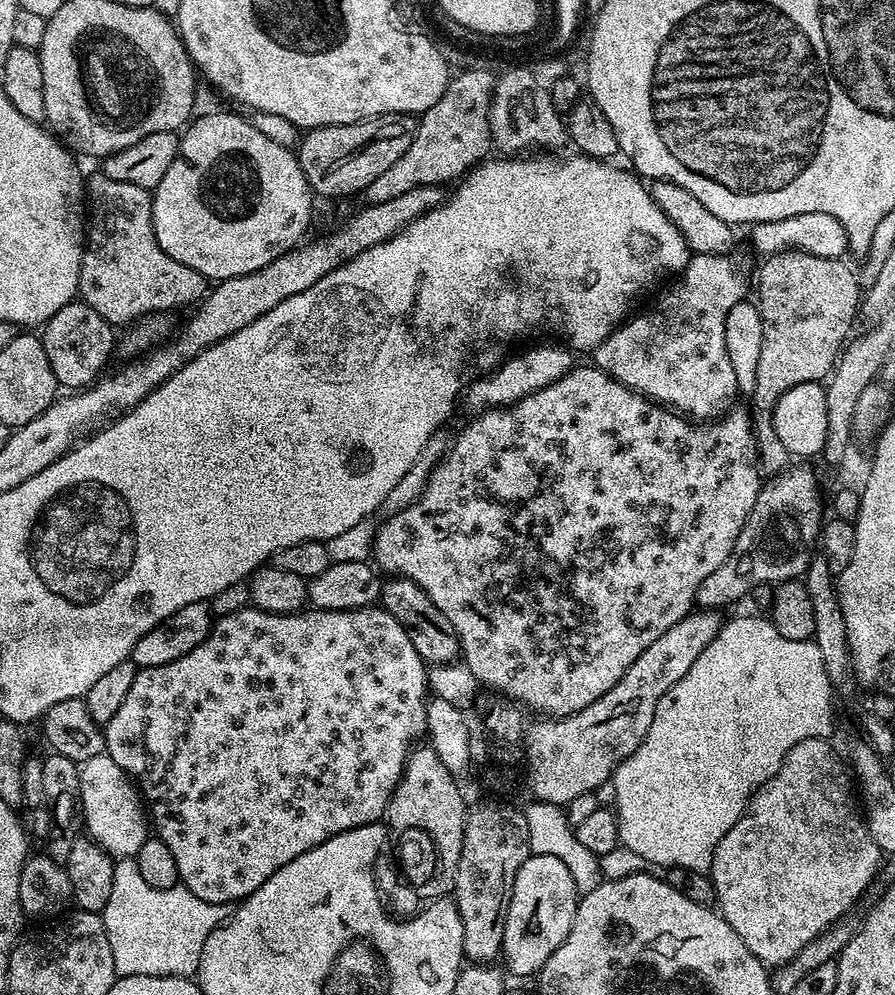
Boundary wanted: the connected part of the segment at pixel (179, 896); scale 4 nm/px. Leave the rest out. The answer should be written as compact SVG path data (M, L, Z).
M117 859L115 866L110 902L106 902L102 915L117 977L195 977L200 965L200 948L206 946L206 938L210 938L214 929L227 921L229 905L202 902L198 894L183 886L157 890L138 874L135 859Z

